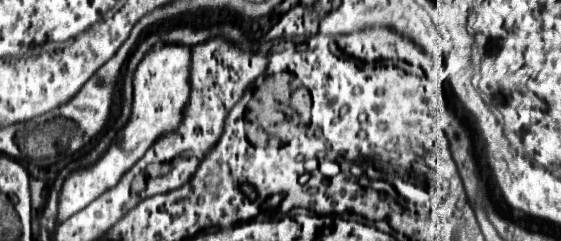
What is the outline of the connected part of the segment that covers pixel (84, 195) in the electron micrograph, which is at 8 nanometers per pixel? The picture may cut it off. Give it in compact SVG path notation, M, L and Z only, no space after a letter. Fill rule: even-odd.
M158 44L146 54L146 58L140 62L134 74L134 106L128 124L118 134L116 142L108 148L108 152L94 166L72 172L68 176L60 192L60 210L58 210L60 222L76 214L78 210L86 208L92 200L96 200L96 196L112 188L120 180L120 176L128 172L128 168L132 168L144 156L152 140L156 140L164 132L172 132L180 124L182 110L184 104L188 102L188 92L190 92L188 56L190 56L190 48L172 46L172 44Z

